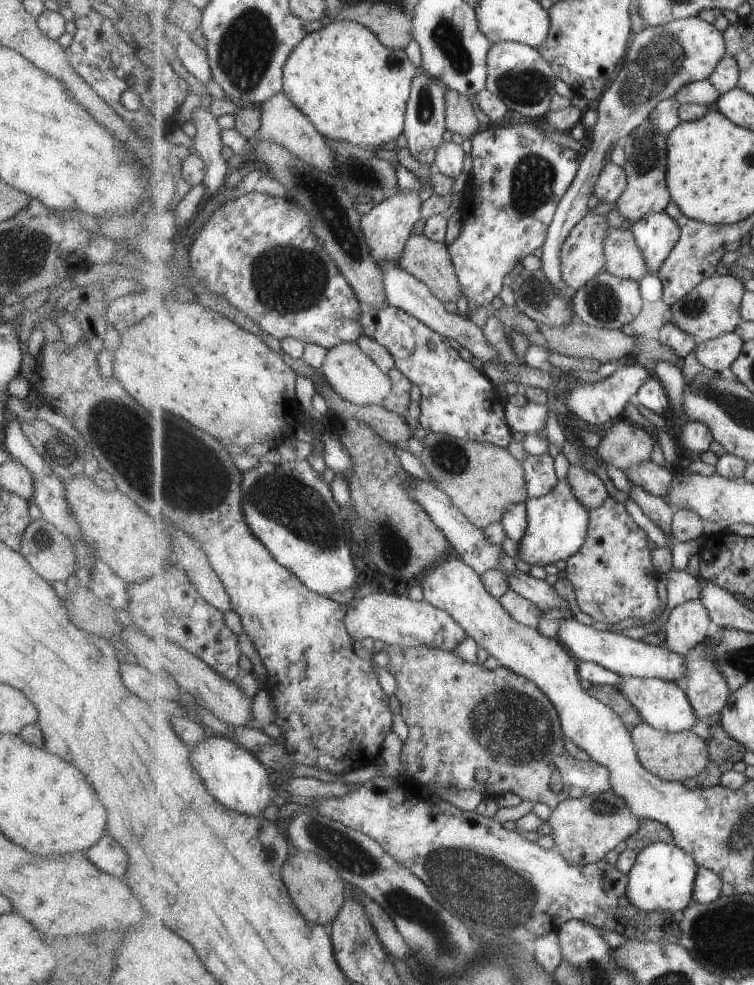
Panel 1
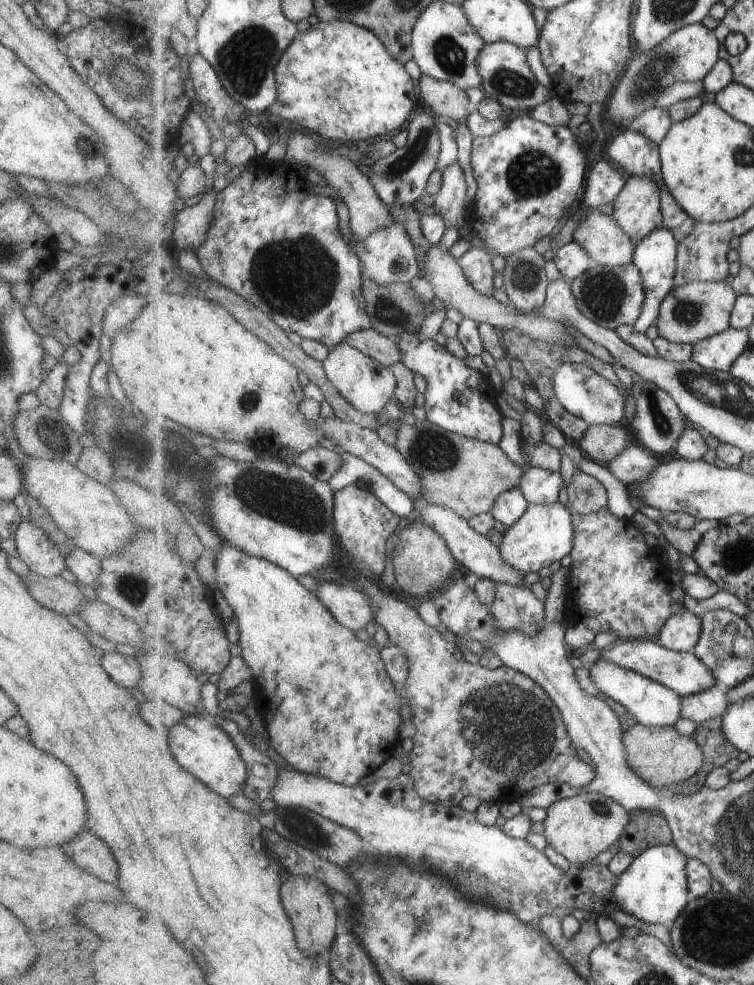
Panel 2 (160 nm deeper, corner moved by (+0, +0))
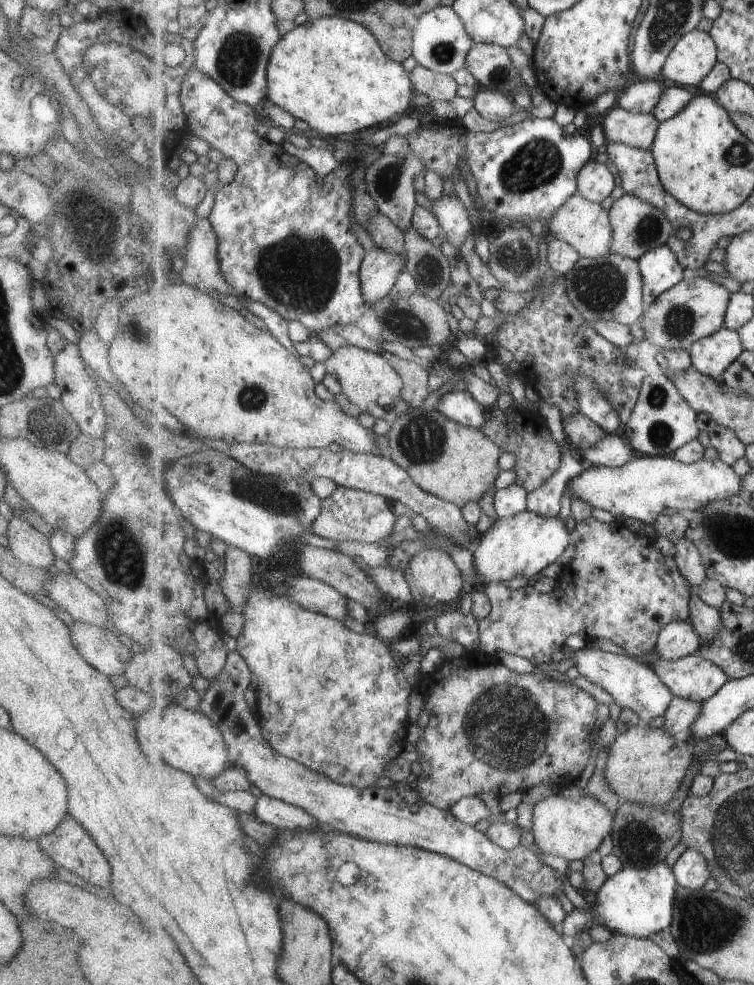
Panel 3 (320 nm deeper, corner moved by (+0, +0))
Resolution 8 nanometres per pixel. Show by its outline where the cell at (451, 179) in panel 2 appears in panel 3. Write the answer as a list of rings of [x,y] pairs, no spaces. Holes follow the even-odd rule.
[[[417,192],[415,200],[417,200],[417,206],[427,208],[437,217],[444,237],[452,247],[457,248],[461,253],[461,244],[465,242],[465,238],[474,228],[471,220],[469,220],[467,210],[465,210],[465,206],[463,206],[463,202],[459,200],[457,194],[455,197],[443,194],[439,200],[431,200],[424,192]]]

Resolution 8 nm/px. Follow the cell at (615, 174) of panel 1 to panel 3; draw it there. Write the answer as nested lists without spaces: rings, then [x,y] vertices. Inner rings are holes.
[[[594,158],[587,162],[587,166],[578,175],[578,192],[589,201],[601,203],[611,196],[615,190],[615,176],[609,170],[607,162],[599,162]]]

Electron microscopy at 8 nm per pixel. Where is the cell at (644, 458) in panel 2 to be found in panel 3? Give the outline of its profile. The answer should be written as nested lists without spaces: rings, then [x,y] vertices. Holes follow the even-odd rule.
[[[605,436],[595,446],[581,450],[583,461],[587,465],[606,465],[609,468],[619,468],[623,464],[627,465],[627,462],[633,462],[637,452],[623,439],[621,436]]]

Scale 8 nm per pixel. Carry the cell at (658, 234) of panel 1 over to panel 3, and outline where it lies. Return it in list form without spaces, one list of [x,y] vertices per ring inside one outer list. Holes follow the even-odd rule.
[[[668,244],[653,246],[638,259],[644,279],[644,302],[651,307],[657,298],[688,275]]]

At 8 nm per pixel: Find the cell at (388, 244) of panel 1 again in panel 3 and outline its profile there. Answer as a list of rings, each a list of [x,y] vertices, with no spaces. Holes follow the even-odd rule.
[[[378,245],[365,252],[360,274],[369,307],[392,293],[407,263],[401,254],[393,254],[393,250],[383,250]]]

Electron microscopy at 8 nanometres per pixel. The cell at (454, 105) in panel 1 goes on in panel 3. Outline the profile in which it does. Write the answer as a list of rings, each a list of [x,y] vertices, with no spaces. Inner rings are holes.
[[[417,65],[410,74],[414,91],[427,96],[431,102],[451,102],[458,96],[459,84],[451,74],[439,74],[421,65]]]

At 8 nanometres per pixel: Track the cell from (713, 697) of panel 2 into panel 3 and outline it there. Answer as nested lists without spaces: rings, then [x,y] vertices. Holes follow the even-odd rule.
[[[675,697],[673,704],[669,706],[669,712],[664,716],[664,730],[669,730],[669,734],[673,736],[683,736],[689,731],[703,706],[703,702]]]

